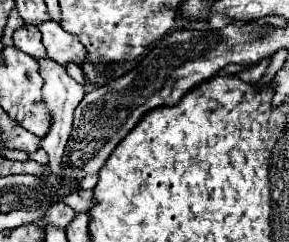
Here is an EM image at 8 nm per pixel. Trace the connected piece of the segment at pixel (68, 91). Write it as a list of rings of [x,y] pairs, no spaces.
[[[40,58],[38,60],[40,64],[40,74],[42,74],[42,80],[44,80],[44,86],[42,86],[42,102],[46,102],[46,108],[50,110],[50,118],[52,118],[52,124],[50,124],[50,132],[46,134],[46,138],[42,138],[42,148],[48,152],[48,166],[50,166],[50,172],[52,174],[60,174],[62,172],[62,156],[64,156],[64,146],[68,142],[68,136],[70,136],[70,130],[72,130],[72,114],[74,114],[74,108],[78,106],[78,102],[84,98],[84,86],[78,84],[74,78],[68,76],[66,68],[64,66],[58,66],[58,62],[54,62],[52,58]]]

